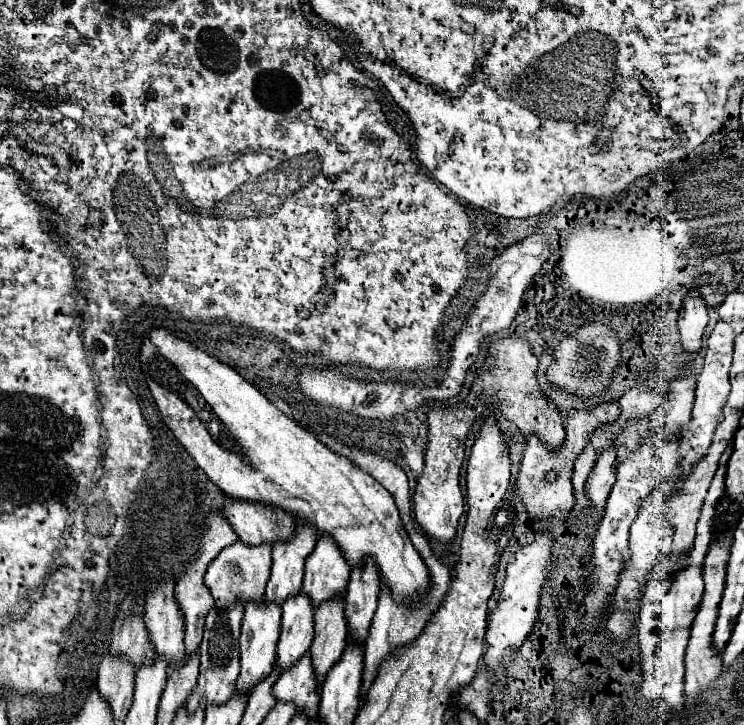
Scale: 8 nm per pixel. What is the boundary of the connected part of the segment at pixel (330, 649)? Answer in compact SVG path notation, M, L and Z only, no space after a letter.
M341 596L337 602L323 602L315 610L315 638L311 644L311 656L319 682L325 680L329 668L341 658L345 646L345 600Z

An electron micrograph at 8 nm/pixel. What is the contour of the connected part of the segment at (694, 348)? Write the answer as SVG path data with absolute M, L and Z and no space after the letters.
M689 290L683 298L683 306L679 310L679 322L677 322L681 344L689 354L699 352L701 336L703 336L707 322L709 322L709 316L707 316L703 298L695 294L695 290Z

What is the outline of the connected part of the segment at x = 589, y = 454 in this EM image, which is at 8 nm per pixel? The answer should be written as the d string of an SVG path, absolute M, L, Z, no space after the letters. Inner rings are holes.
M589 442L589 446L585 448L585 452L581 452L577 458L579 458L579 460L575 462L575 474L573 474L573 486L575 486L575 498L577 498L575 510L573 510L575 514L581 512L583 502L585 502L585 482L587 482L587 478L589 478L589 472L591 472L591 468L593 468L595 460L597 460L595 446Z

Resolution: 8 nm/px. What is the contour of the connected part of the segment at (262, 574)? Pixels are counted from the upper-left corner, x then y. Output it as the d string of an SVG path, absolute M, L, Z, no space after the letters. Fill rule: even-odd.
M233 542L223 548L219 556L209 564L205 574L205 584L215 598L217 608L229 608L239 596L243 602L261 600L265 594L265 584L271 572L271 546L245 546L245 542Z

